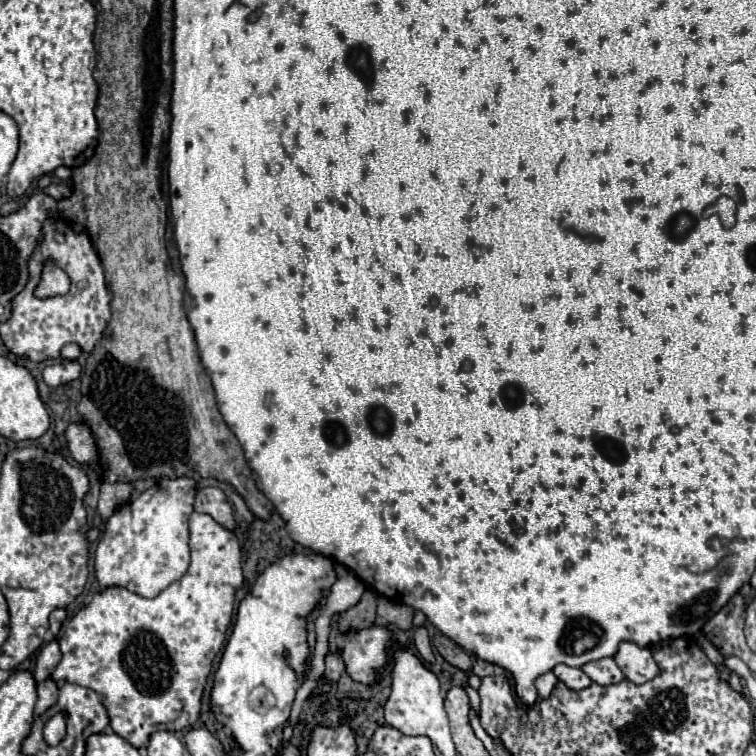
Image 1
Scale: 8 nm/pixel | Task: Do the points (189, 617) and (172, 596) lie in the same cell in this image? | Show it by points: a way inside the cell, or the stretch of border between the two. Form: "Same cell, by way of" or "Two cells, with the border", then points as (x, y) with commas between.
Same cell, by way of (182, 606)

